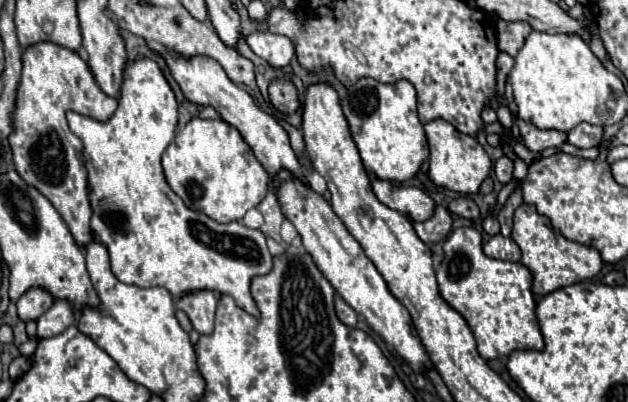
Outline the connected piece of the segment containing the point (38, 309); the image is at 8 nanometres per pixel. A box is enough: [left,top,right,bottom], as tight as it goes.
[16,287,54,321]

